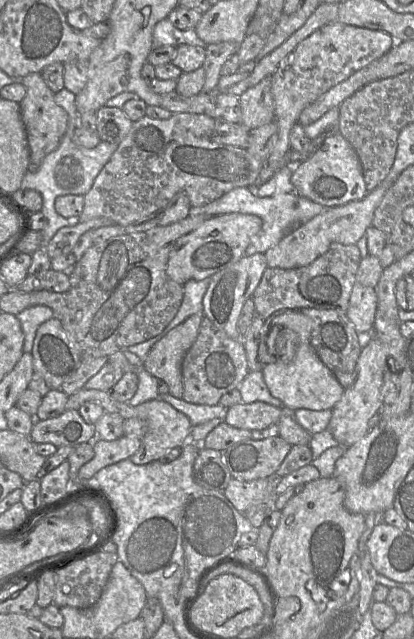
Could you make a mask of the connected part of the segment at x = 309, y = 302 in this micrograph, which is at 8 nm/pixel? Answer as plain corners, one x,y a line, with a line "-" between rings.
333,244
309,265
290,269
267,267
251,296
257,314
267,319
275,312
286,309
314,308
346,312
361,259
356,244

